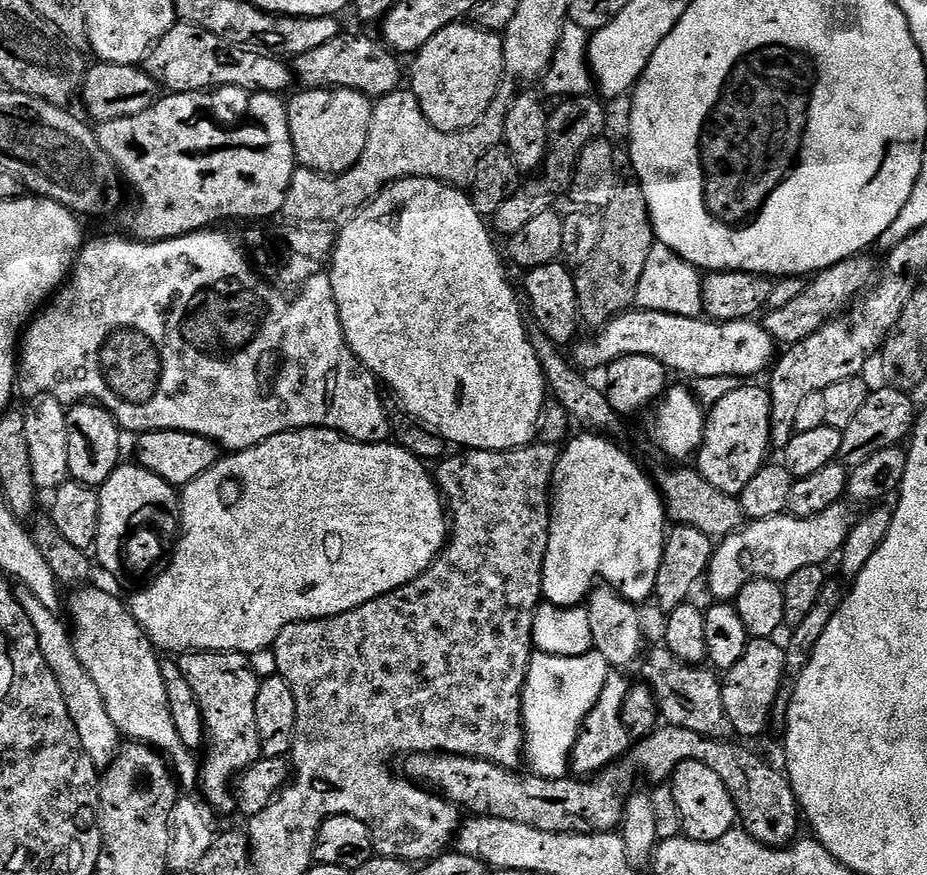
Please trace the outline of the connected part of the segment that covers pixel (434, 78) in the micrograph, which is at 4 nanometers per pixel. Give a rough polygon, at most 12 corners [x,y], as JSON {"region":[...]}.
{"region":[[471,22],[415,53],[410,91],[443,132],[474,126],[506,76]]}

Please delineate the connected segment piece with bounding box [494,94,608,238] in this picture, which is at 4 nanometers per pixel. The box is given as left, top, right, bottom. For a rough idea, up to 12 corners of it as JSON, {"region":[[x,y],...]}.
{"region":[[595,95],[565,99],[548,117],[548,153],[496,211],[495,231],[569,195],[582,150],[605,135]]}

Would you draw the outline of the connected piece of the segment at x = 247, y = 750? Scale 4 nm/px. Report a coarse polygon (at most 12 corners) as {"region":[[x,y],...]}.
{"region":[[186,652],[198,698],[207,807],[237,811],[234,785],[261,759],[243,652]]}

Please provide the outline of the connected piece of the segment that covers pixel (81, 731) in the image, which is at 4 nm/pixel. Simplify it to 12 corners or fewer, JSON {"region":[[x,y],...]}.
{"region":[[29,591],[17,600],[58,679],[82,750],[98,766],[122,747],[69,627]]}

